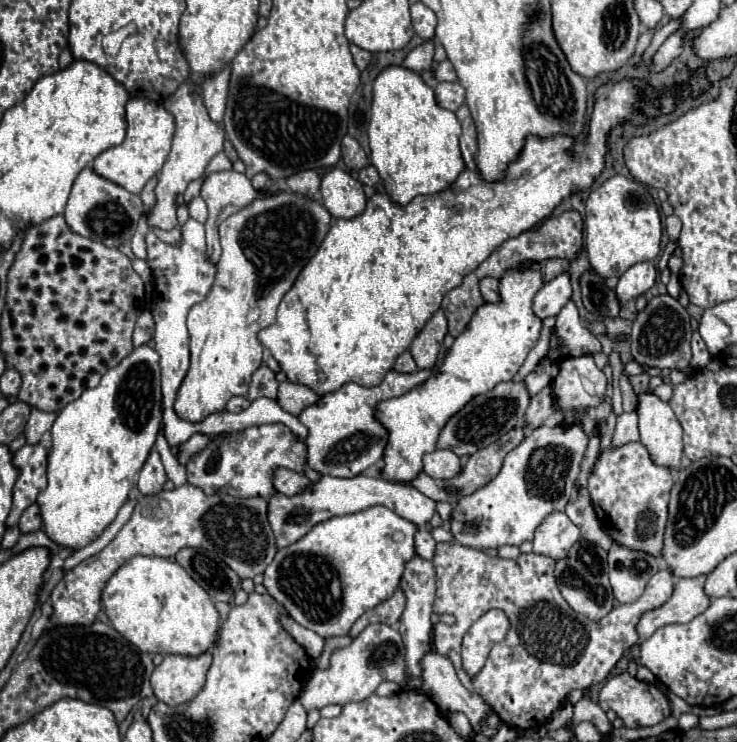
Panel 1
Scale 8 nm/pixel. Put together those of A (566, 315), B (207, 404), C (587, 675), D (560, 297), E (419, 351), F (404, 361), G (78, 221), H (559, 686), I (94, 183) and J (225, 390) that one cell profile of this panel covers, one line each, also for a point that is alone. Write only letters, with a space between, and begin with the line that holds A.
A
B J
C H
D
E
F
G I

